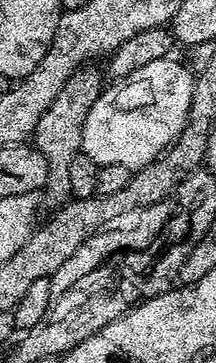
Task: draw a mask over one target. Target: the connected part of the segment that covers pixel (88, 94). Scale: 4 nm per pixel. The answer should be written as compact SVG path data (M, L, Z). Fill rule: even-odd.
M85 65L80 67L62 85L62 93L50 101L50 109L42 113L42 121L38 121L34 136L34 145L46 157L48 166L48 180L42 192L42 199L52 209L59 208L69 202L72 190L70 189L70 165L76 155L81 154L83 145L83 125L86 123L87 114L98 101L101 91L106 87L106 79L96 65ZM101 75L101 76L100 76Z

